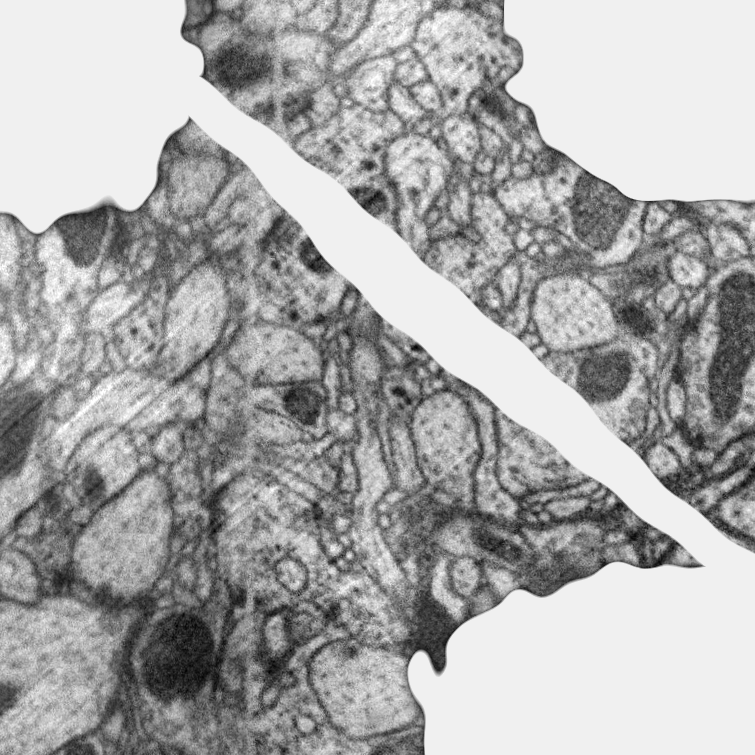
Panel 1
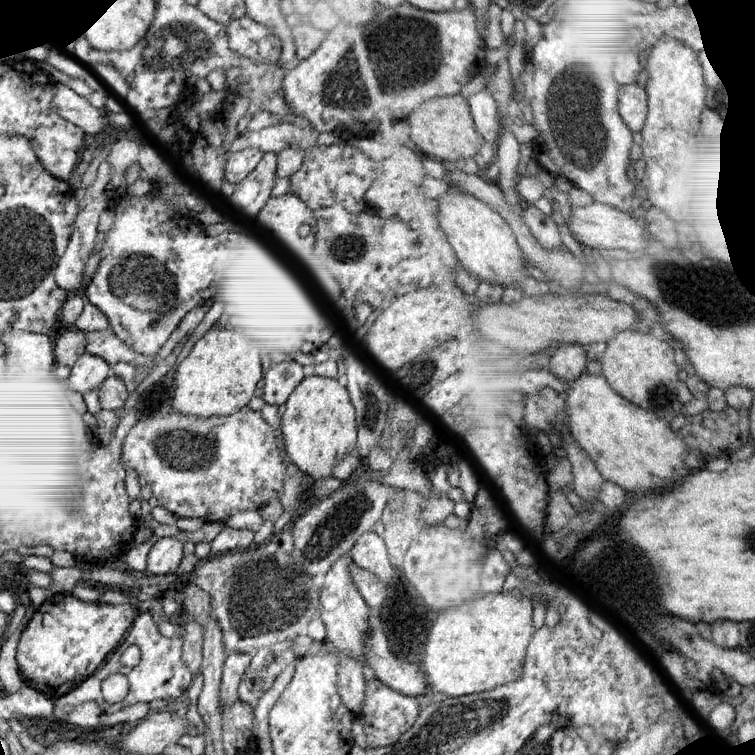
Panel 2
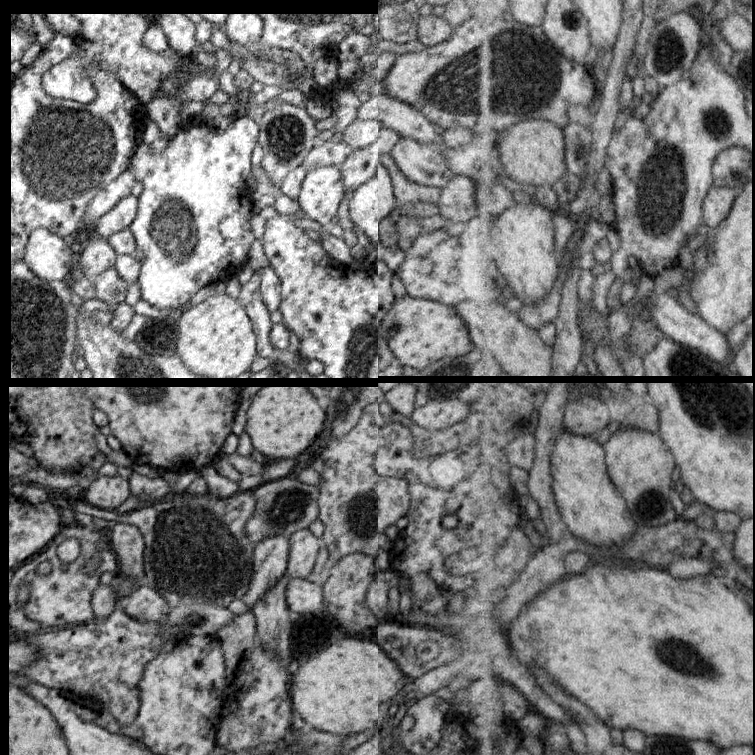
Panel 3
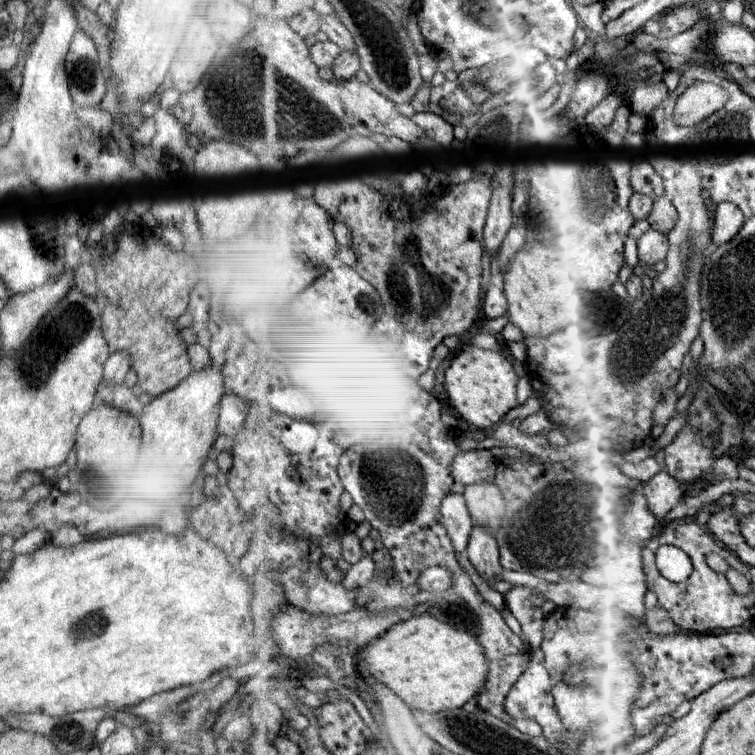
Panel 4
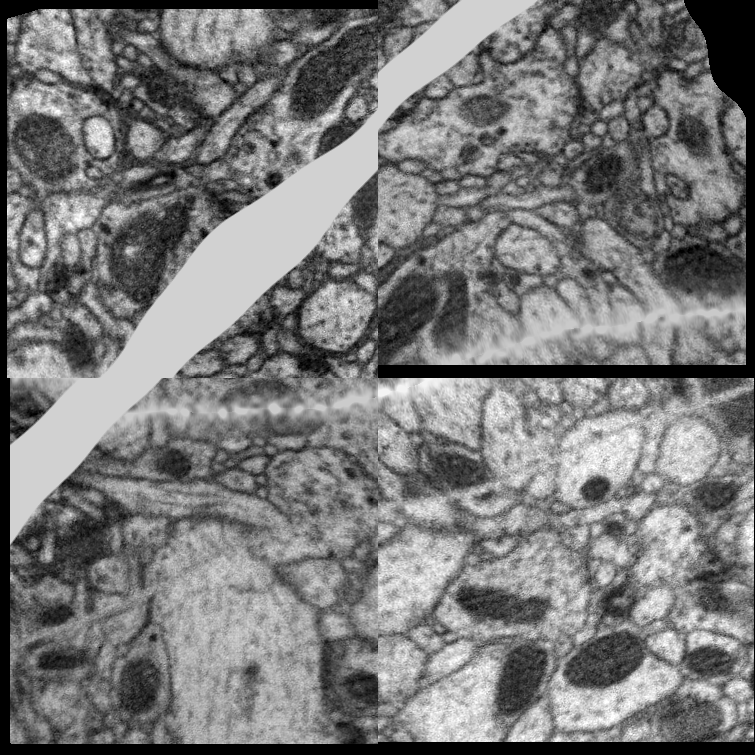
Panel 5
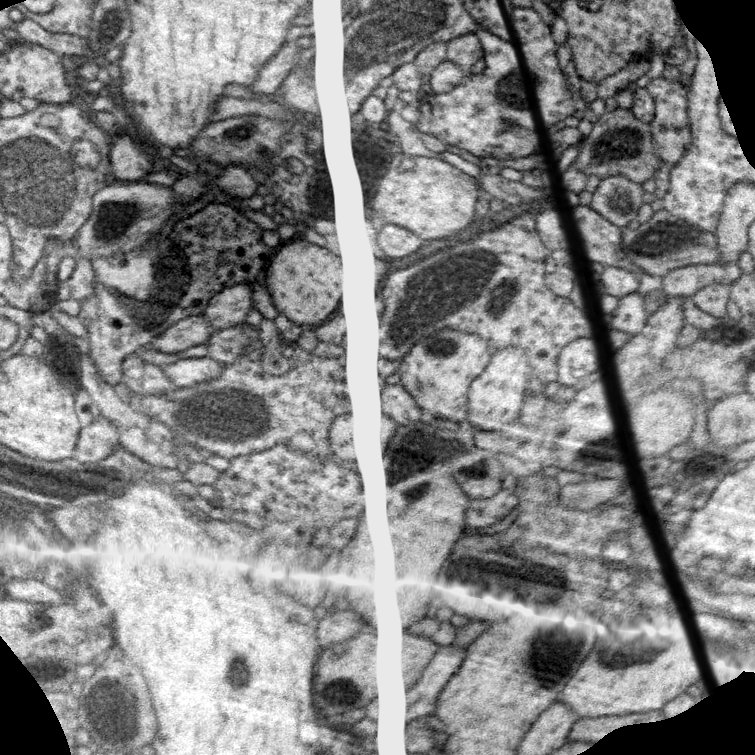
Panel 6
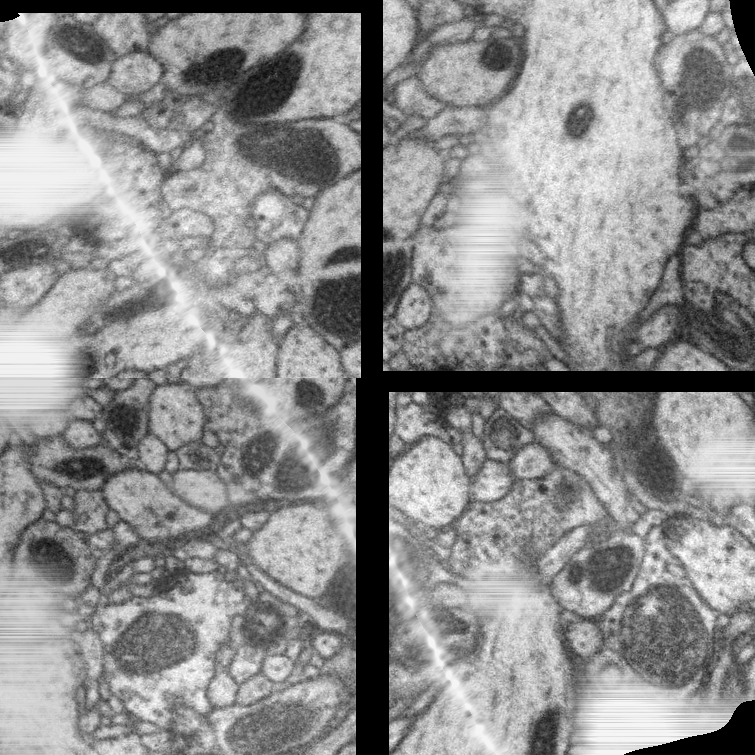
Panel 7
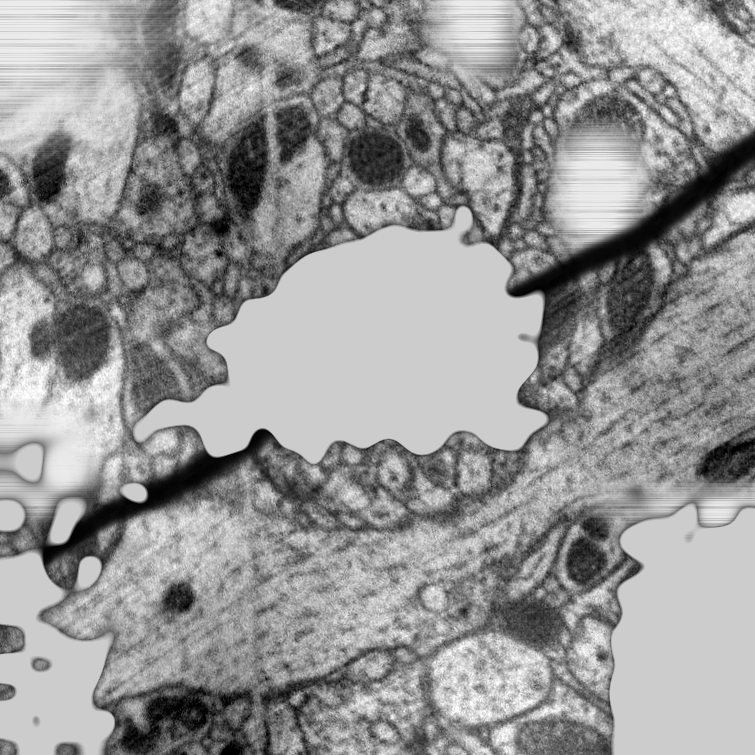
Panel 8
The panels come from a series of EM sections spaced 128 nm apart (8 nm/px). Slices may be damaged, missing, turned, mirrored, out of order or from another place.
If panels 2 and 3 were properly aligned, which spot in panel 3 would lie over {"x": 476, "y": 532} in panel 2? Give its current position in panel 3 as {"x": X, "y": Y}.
{"x": 391, "y": 572}

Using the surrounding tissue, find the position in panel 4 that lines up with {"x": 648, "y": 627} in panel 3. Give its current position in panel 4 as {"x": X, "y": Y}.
{"x": 98, "y": 602}

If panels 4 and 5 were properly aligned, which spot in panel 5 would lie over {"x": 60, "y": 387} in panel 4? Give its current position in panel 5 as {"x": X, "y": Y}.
{"x": 472, "y": 698}

